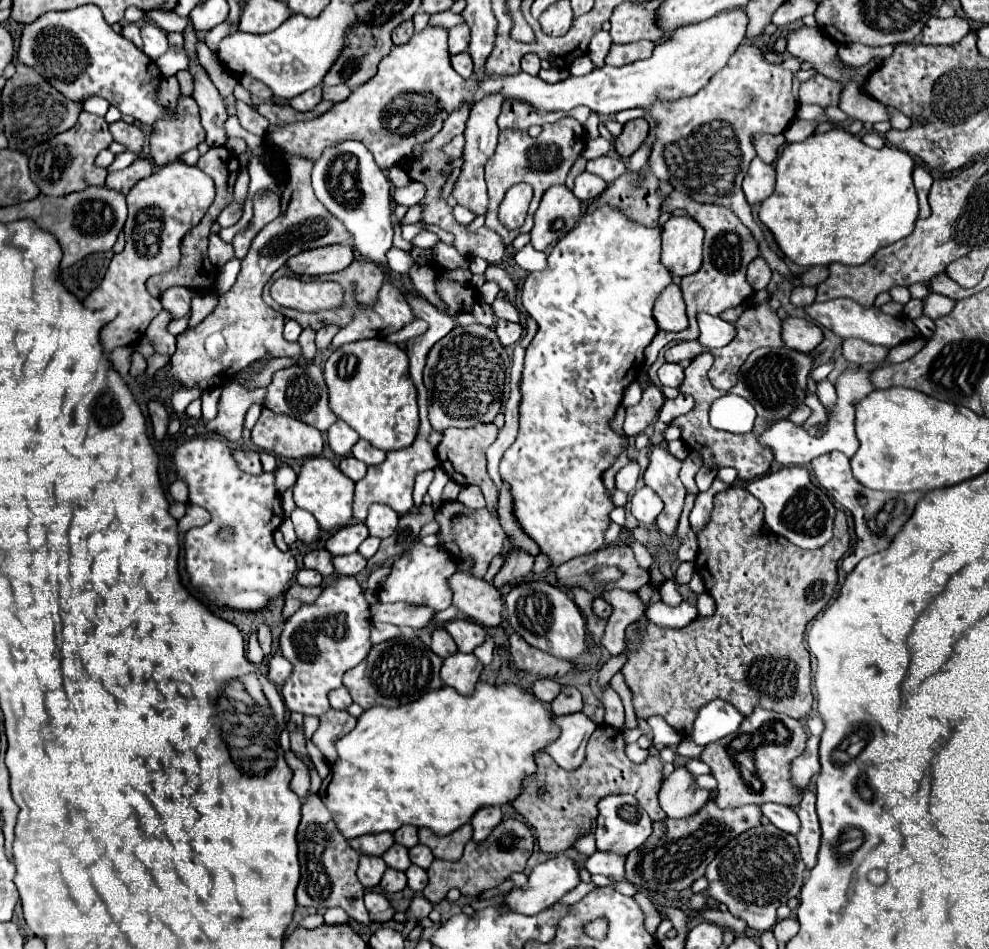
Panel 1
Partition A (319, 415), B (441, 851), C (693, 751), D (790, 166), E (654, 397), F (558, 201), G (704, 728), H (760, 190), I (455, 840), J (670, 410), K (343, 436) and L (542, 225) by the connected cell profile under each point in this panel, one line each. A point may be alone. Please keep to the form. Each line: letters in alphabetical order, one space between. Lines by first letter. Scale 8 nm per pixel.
A
B I
C
D
E
F L
G
H
J
K

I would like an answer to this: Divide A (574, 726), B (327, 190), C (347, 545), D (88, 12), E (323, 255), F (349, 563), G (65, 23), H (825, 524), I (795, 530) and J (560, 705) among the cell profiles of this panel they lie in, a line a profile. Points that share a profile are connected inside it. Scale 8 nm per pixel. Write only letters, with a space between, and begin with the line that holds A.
A
B
C
D G
E
F
H I
J

